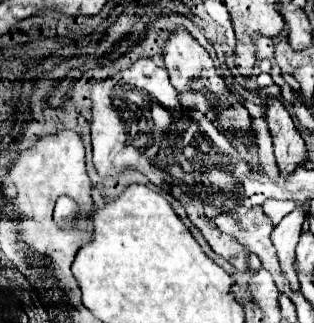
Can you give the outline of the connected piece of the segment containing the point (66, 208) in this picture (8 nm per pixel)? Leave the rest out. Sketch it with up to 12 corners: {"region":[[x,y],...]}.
{"region":[[60,198],[54,208],[54,222],[72,222],[76,202]]}

